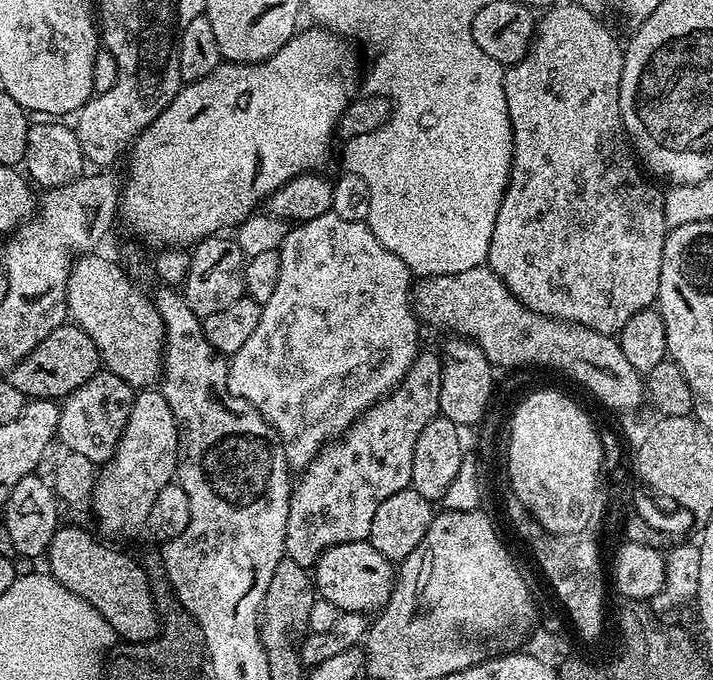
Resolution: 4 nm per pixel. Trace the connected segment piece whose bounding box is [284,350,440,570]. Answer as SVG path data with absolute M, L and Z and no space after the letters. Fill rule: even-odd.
M424 350L417 355L410 370L404 375L404 381L393 392L389 392L372 408L367 408L343 436L325 444L320 453L299 473L300 481L297 479L292 485L290 514L286 518L285 557L308 570L330 546L367 540L378 506L382 506L390 494L398 494L398 490L411 485L414 442L418 442L418 434L422 434L426 422L439 415L440 358L435 351Z

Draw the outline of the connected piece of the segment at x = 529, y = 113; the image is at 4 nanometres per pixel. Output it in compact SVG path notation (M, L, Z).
M579 2L572 4L556 4L553 3L539 17L536 25L536 35L532 42L532 47L517 64L511 65L504 74L504 89L506 90L506 110L510 118L510 126L512 127L512 169L508 175L508 185L504 191L502 198L502 206L498 206L498 218L494 218L494 234L490 238L490 250L486 261L487 267L492 269L494 274L498 274L498 278L502 278L502 282L511 292L518 297L525 306L540 312L544 316L553 316L556 320L566 320L570 324L581 324L590 330L598 330L599 332L607 332L609 334L619 333L622 326L626 326L626 322L630 322L630 318L634 318L634 314L638 314L638 310L643 308L651 308L656 304L656 295L658 294L658 282L662 278L662 250L666 246L666 238L669 234L669 226L666 222L666 210L664 209L664 192L659 183L653 182L646 175L645 169L642 167L629 139L628 132L624 128L622 122L622 114L620 113L620 79L622 78L622 70L624 69L624 48L622 44L612 37L612 32L603 24L601 17L597 13L586 10Z

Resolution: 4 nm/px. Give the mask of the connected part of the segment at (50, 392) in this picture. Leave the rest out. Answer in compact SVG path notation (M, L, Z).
M65 322L46 334L46 338L42 338L42 342L22 358L22 362L8 369L6 379L22 390L25 398L59 401L94 378L101 368L100 351L94 346L90 334L83 332L75 322Z

